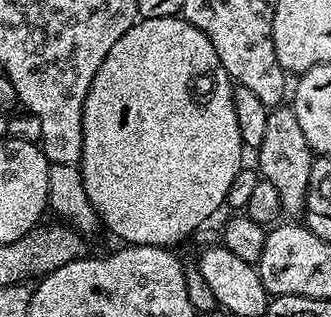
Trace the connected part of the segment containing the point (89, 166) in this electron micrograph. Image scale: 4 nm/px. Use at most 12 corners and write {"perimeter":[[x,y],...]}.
{"perimeter":[[188,20],[105,54],[81,171],[102,227],[165,248],[244,167],[233,81]]}

